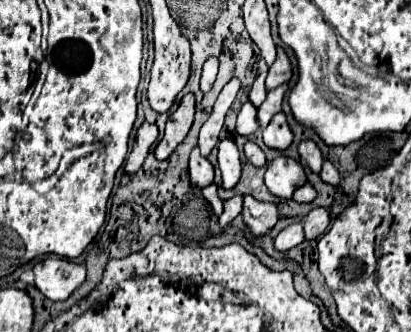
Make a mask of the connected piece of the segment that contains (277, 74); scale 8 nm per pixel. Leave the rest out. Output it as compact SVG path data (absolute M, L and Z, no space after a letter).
M277 49L277 59L275 59L275 65L269 69L265 87L267 87L267 91L271 91L271 89L287 83L289 79L291 79L291 61L287 59L283 49Z

